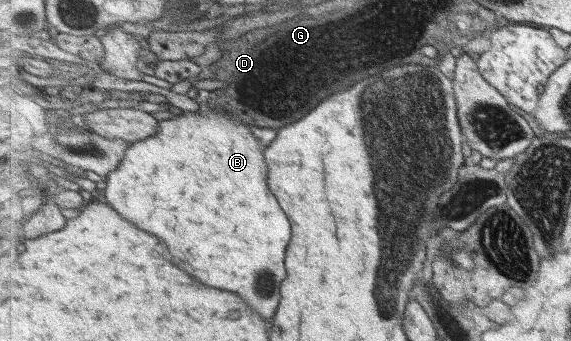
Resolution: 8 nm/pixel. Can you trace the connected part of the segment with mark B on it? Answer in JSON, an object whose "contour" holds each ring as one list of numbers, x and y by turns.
{"contour":[[200,91,194,96,199,105,197,112,184,112,179,116,174,116,171,119,160,121,158,131,153,136,148,137,144,141,131,143,127,149,122,164,118,170,110,173,108,178,104,180,106,183,106,201,118,211,122,213,122,217,130,219,132,223,136,223,140,229,146,229,148,233,158,235,174,253,174,257,180,261,180,265,194,277,198,277,200,281,204,281,210,287,218,287,218,289,226,289,226,291,236,291,240,293,250,307,254,307,262,317,270,319,276,315,276,309,280,305,280,283,286,279,286,247,290,245,290,237,294,237,292,225,284,213,284,209,280,207,278,199,274,197,274,193,268,189,268,165,266,165,266,157,264,157,264,149,260,145,260,141,254,135,250,126,240,120,240,117,229,111,220,111,220,113,210,107,210,93]]}

